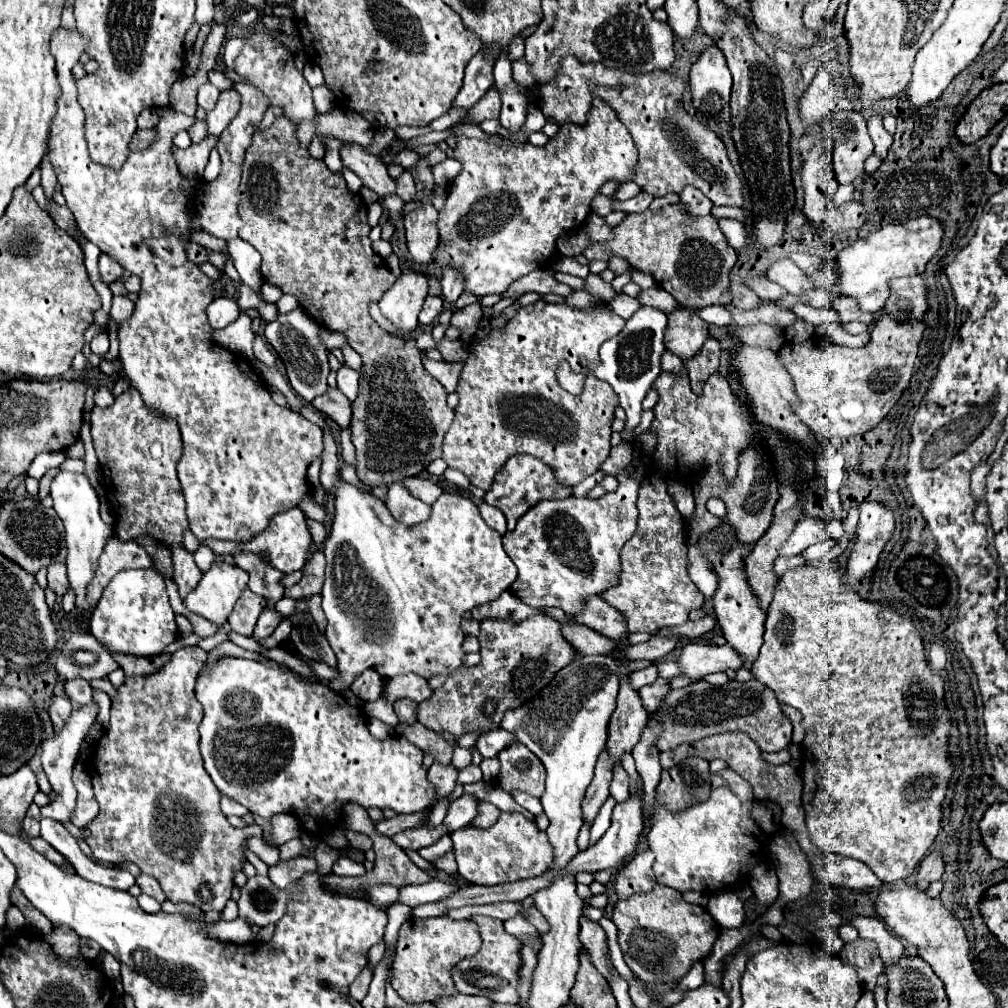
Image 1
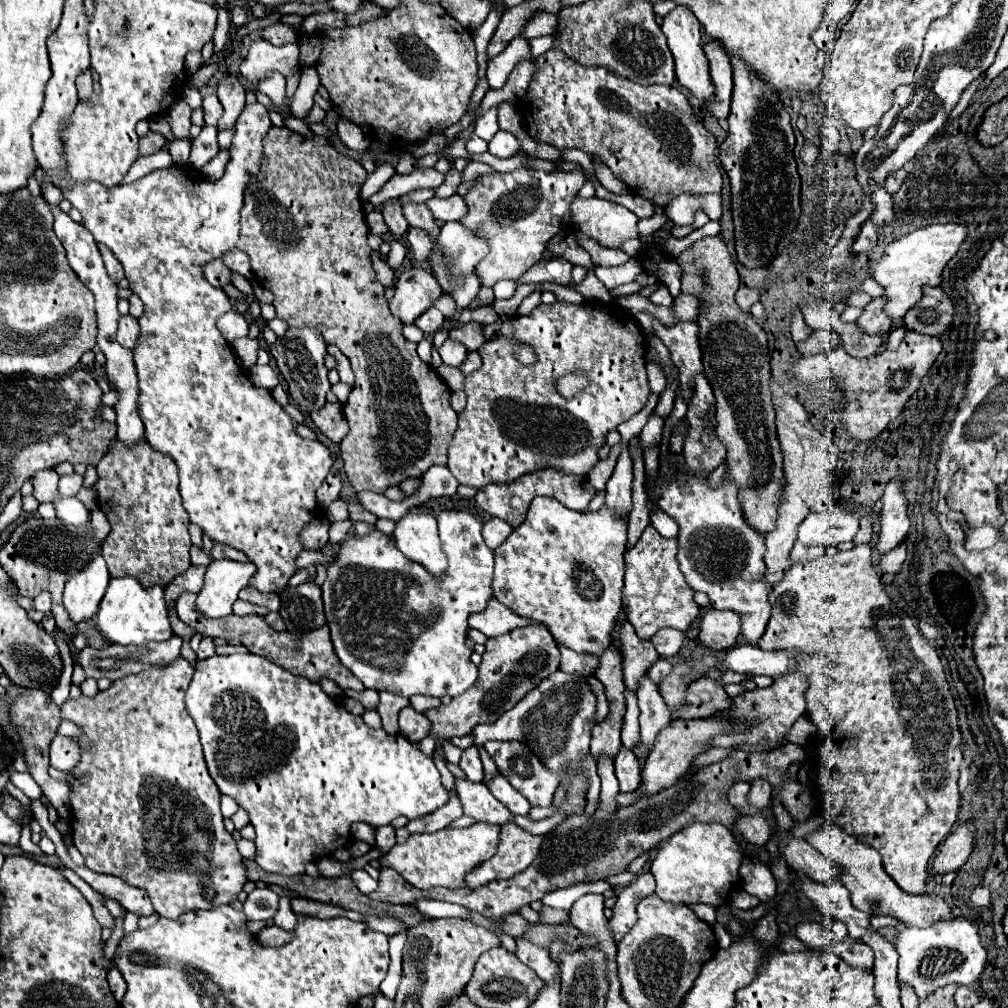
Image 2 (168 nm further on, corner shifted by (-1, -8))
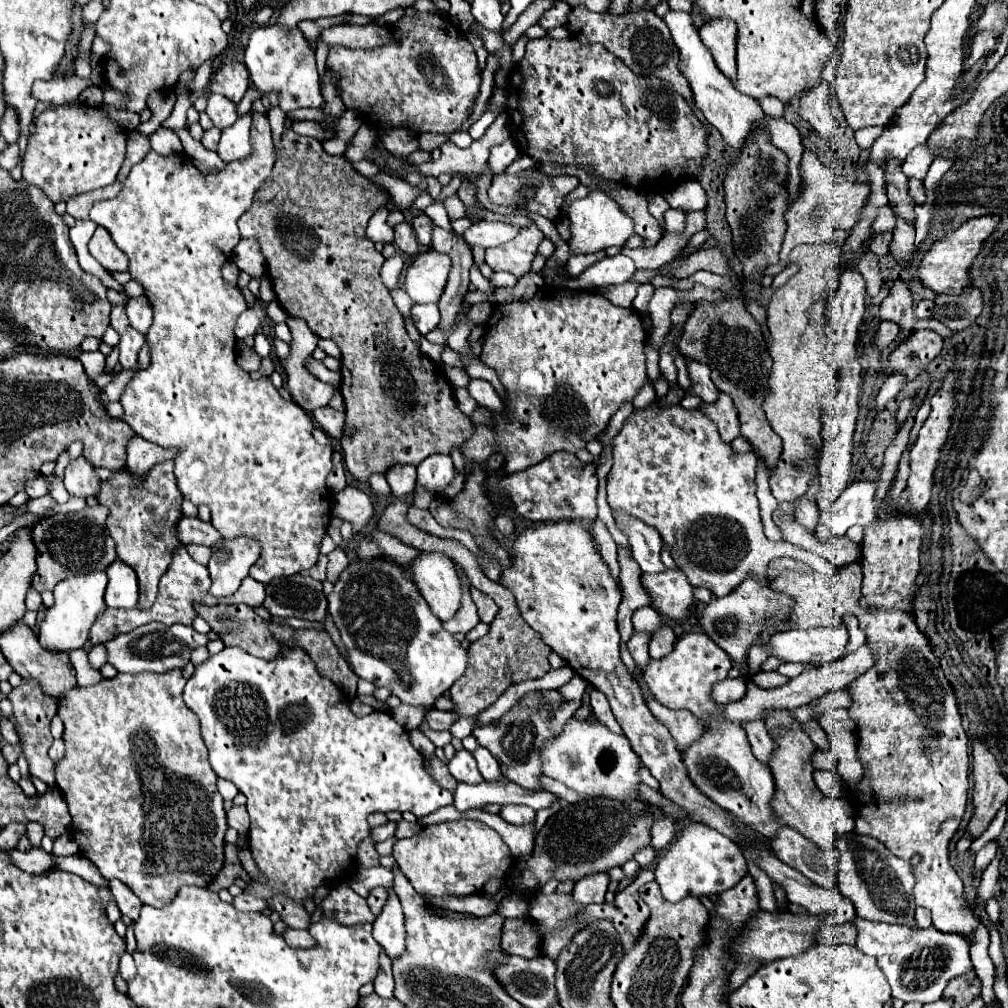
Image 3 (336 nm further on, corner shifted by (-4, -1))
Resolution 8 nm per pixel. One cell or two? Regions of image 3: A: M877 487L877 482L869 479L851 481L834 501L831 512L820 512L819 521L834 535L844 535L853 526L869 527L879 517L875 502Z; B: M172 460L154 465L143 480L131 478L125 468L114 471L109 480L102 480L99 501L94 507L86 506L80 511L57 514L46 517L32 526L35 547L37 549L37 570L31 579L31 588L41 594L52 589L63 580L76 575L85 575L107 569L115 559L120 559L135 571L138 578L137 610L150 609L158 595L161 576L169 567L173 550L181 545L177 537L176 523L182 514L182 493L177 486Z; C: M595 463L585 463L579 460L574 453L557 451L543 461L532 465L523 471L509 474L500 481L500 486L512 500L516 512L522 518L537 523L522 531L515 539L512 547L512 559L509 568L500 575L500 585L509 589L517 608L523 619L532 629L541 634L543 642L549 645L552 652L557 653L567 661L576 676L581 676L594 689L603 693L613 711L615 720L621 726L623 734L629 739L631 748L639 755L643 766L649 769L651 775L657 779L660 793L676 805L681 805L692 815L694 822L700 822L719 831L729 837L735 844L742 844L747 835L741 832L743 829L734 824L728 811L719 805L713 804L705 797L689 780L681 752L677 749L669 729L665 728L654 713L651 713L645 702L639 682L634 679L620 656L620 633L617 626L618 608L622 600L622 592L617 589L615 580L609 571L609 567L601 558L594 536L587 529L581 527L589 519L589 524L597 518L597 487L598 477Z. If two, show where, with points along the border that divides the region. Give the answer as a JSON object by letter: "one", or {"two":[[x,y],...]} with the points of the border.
{"A":"one","B":{"two":[[99,504],[107,510],[106,529],[113,540],[117,558]]},"C":{"two":[[583,521],[561,519],[537,523]]}}

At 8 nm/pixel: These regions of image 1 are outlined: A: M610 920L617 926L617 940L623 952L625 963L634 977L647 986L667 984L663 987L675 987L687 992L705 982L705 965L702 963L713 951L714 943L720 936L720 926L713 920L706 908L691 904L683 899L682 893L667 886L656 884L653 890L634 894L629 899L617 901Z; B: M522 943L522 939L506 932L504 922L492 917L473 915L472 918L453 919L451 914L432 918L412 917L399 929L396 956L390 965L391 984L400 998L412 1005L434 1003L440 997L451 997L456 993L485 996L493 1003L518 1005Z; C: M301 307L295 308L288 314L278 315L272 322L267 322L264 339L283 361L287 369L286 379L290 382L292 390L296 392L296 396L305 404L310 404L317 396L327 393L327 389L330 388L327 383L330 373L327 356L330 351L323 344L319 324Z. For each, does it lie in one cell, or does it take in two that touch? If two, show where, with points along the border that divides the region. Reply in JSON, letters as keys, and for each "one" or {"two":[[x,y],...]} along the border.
{"A":{"two":[[702,961],[696,961],[674,986]]},"B":{"two":[[472,918],[477,925],[481,947],[461,959],[451,971],[458,992]]},"C":"one"}

